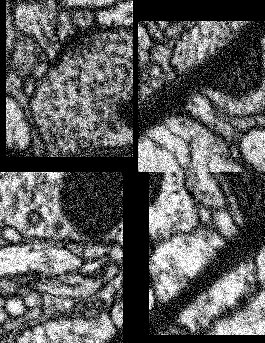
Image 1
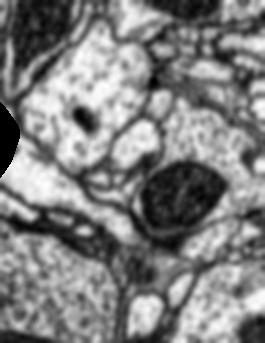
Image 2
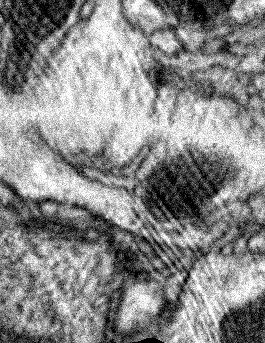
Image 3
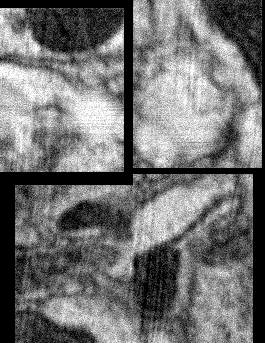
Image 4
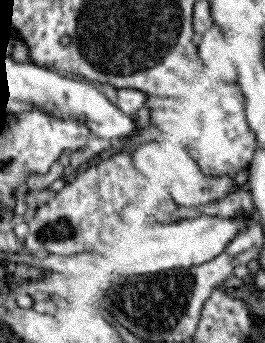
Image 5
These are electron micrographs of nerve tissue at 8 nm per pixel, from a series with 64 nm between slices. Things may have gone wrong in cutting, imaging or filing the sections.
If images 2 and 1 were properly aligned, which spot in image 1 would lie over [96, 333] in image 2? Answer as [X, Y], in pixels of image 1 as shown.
[59, 148]

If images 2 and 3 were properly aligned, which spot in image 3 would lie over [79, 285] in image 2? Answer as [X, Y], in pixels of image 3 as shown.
[73, 273]

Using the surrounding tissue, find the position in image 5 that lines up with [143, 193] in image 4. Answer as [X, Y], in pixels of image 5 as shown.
[166, 215]

